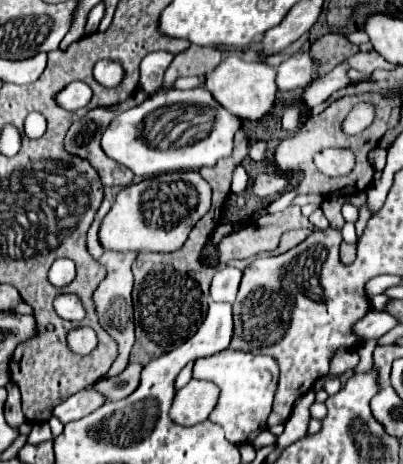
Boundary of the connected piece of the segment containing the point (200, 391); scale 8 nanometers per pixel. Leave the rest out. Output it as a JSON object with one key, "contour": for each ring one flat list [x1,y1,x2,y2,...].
{"contour":[[190,380,184,388,176,390,170,418,174,424,180,426,194,426,204,422,210,410,216,406,218,388,206,380]]}

